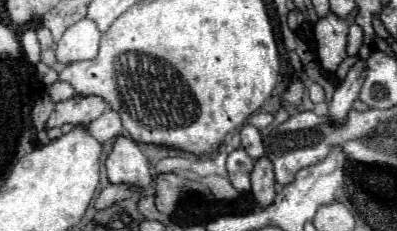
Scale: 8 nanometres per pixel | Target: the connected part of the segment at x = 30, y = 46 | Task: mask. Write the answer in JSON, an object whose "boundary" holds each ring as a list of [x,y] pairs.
{"boundary":[[[26,30],[22,34],[22,38],[20,38],[20,44],[22,44],[26,60],[30,60],[32,64],[36,64],[40,60],[40,42],[36,38],[36,30]]]}

